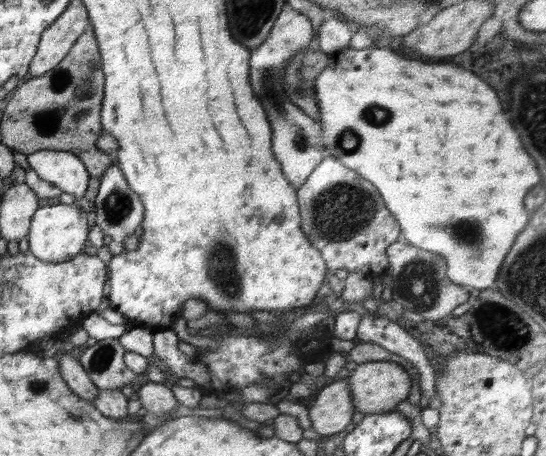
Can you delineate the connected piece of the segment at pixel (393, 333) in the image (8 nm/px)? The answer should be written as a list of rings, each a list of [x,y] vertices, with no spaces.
[[[375,313],[361,314],[356,340],[381,345],[383,349],[405,357],[413,367],[417,367],[422,394],[419,407],[428,408],[429,401],[437,395],[435,371],[420,342],[407,332],[402,322],[393,322],[385,315],[379,316]]]

